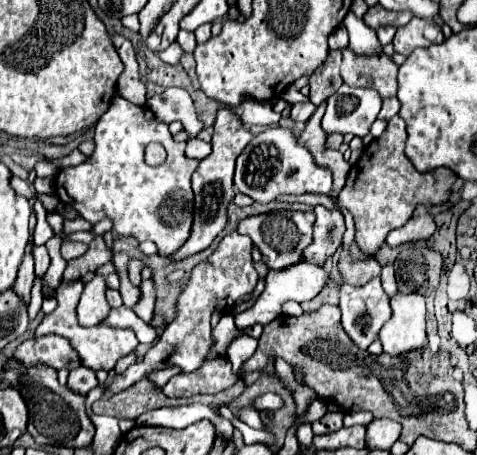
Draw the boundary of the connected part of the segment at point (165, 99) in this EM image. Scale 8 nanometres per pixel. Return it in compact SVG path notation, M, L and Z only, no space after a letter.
M164 89L162 93L154 95L148 99L146 103L158 121L162 123L172 123L172 121L180 121L184 125L184 129L188 129L190 139L198 135L198 131L204 129L204 125L200 123L196 111L194 111L194 103L188 95L188 91L184 89Z

